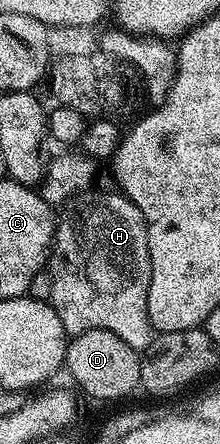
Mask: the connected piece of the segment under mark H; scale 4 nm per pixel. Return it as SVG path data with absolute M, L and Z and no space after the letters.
M86 191L65 202L59 213L57 236L53 239L47 272L51 279L49 301L59 315L66 334L76 335L93 328L114 332L123 342L144 351L153 342L155 330L147 311L151 283L151 255L147 247L147 227L139 207L120 192Z

